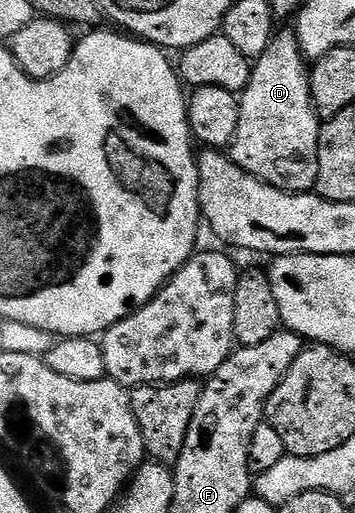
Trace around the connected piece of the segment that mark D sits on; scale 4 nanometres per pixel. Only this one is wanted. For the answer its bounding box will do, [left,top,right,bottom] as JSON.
[227,29,323,191]

